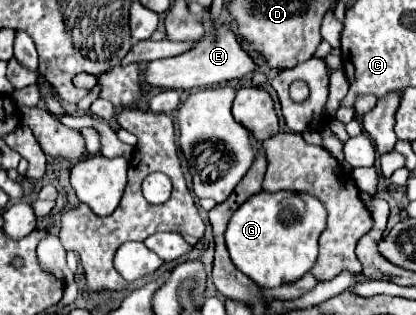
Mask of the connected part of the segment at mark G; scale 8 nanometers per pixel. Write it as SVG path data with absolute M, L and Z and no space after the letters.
M260 191L234 211L226 229L226 247L232 263L258 287L274 289L294 283L312 271L318 259L318 235L326 225L326 209L306 193Z

